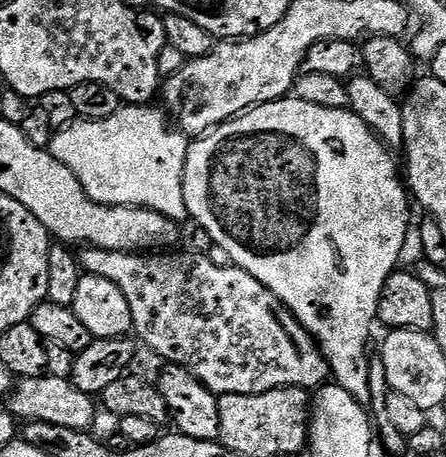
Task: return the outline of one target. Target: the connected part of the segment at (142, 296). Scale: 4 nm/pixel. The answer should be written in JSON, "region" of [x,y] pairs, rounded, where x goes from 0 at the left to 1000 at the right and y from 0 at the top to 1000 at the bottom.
{"region":[[[200,538],[182,545],[182,549],[177,549],[175,562],[179,567],[179,589],[188,600],[229,604],[229,613],[247,613],[247,621],[265,621],[265,630],[274,630],[274,648],[283,648],[283,665],[291,665],[296,722],[303,737],[321,755],[345,761],[345,770],[354,770],[354,779],[363,779],[370,794],[406,801],[424,810],[478,862],[487,867],[498,862],[585,862],[587,858],[605,858],[614,849],[632,849],[635,845],[657,845],[659,849],[706,858],[738,834],[735,790],[726,786],[726,775],[717,766],[709,742],[686,726],[686,718],[677,718],[673,702],[628,663],[623,648],[614,648],[614,639],[599,635],[587,619],[570,613],[570,604],[561,604],[561,595],[540,591],[536,582],[491,582],[473,573],[464,554],[457,551],[451,551],[451,556],[256,551],[253,547],[220,543],[217,538]]]}

